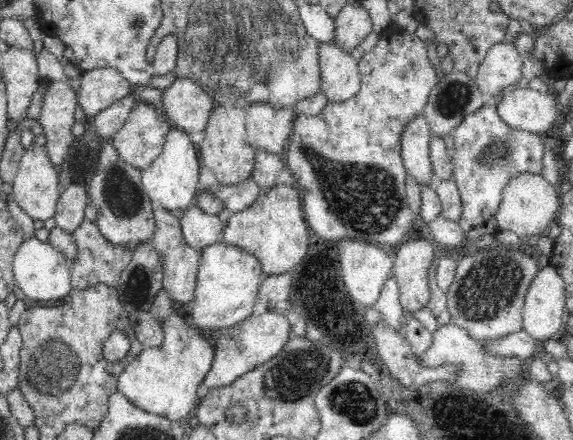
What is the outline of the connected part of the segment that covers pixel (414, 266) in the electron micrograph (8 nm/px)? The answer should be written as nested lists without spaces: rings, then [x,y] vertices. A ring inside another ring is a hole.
[[[416,239],[397,248],[391,272],[399,286],[399,304],[404,312],[418,311],[430,300],[434,246],[426,239]]]

